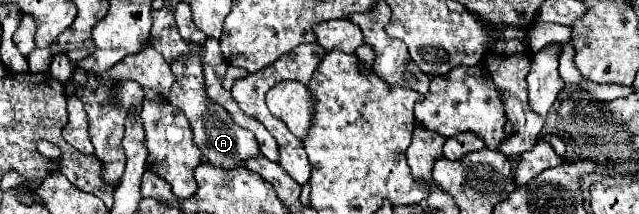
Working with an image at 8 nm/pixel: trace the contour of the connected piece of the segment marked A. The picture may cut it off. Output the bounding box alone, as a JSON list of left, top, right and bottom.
[169,50,259,170]

